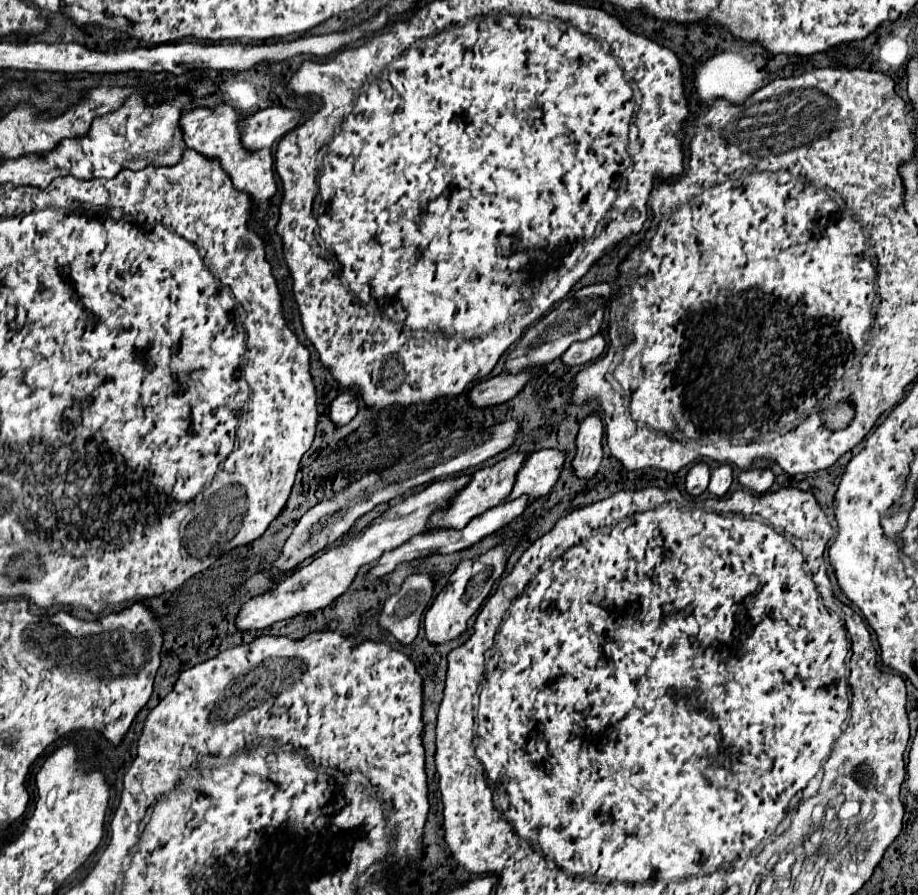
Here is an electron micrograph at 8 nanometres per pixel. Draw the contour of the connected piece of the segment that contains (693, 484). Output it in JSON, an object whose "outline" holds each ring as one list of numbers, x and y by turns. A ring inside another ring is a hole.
{"outline":[[704,461,694,463,692,469,686,473,686,491,690,495,704,493,708,487,708,479,710,479,710,467]]}

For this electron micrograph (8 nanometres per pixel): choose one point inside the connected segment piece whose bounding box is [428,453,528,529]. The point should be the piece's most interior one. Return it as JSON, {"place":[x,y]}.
{"place":[489,486]}

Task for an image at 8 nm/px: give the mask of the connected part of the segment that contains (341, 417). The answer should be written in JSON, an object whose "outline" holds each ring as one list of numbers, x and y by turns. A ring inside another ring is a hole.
{"outline":[[346,391,342,395,338,395,332,405,330,405,330,421,340,427,340,425,346,425,348,421,352,421,352,417,356,415,356,409,358,409,358,401,356,401,356,395,352,391]]}

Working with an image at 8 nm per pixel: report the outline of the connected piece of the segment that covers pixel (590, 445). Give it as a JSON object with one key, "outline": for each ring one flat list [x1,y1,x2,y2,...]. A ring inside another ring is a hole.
{"outline":[[590,413,580,423,580,431,576,439,576,455,572,461,576,475,580,475,582,479,590,479,600,469,602,437,604,437,604,427,600,417,598,413]]}

